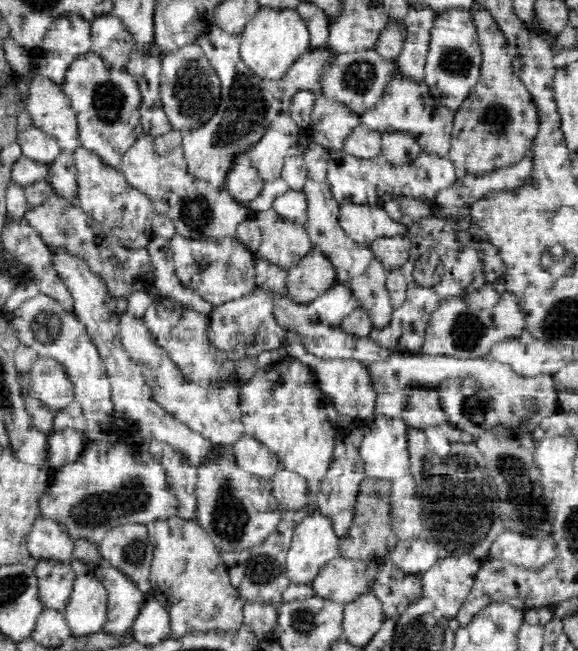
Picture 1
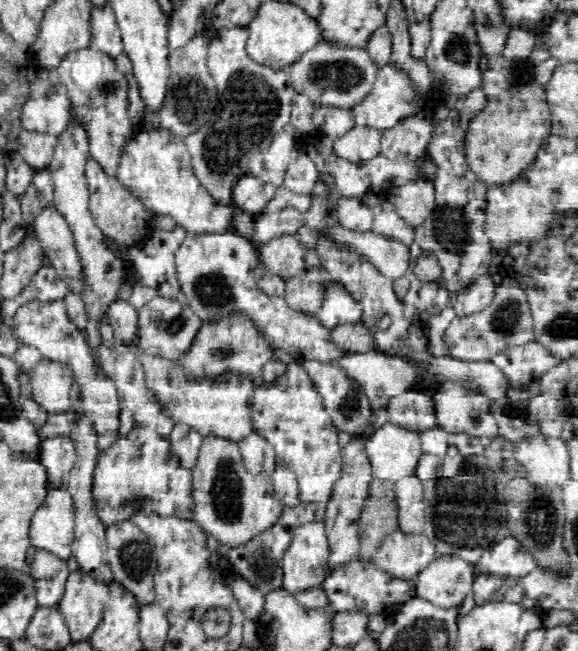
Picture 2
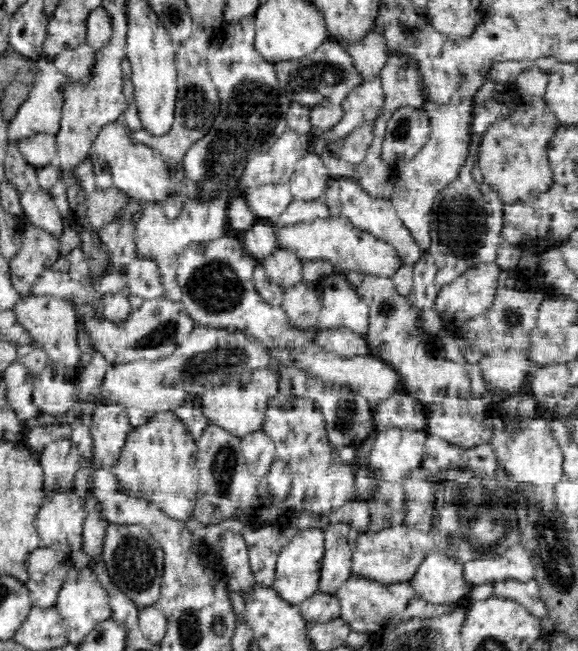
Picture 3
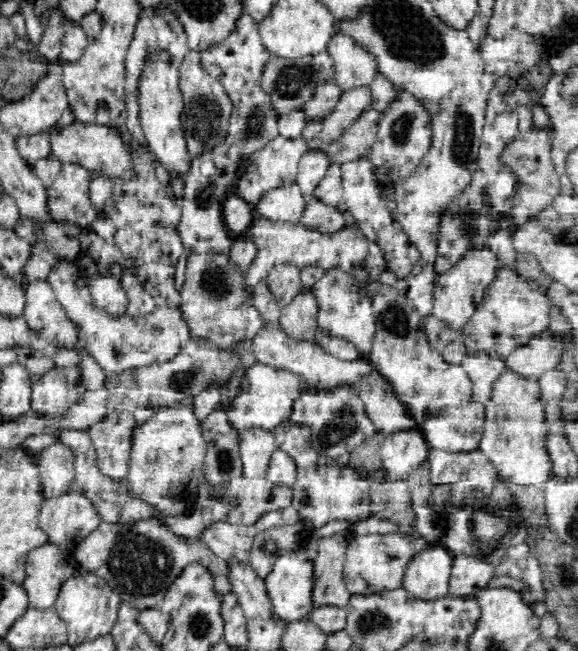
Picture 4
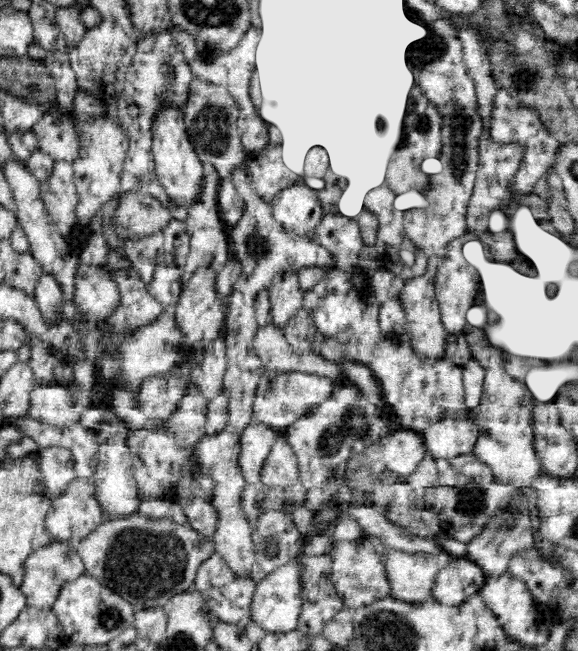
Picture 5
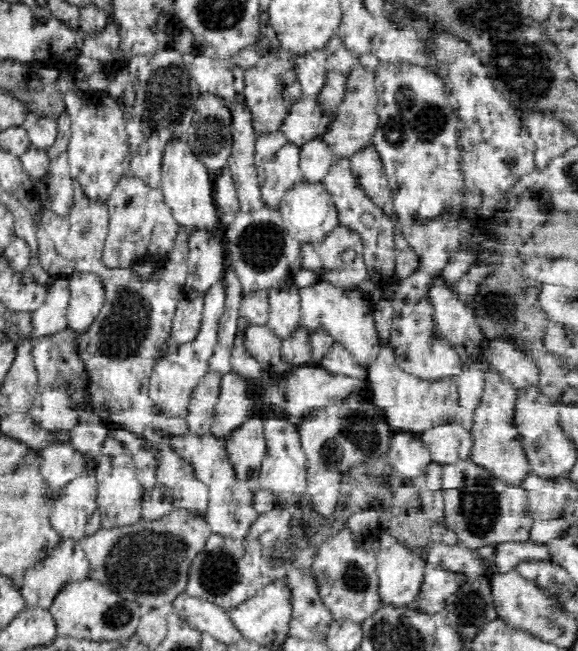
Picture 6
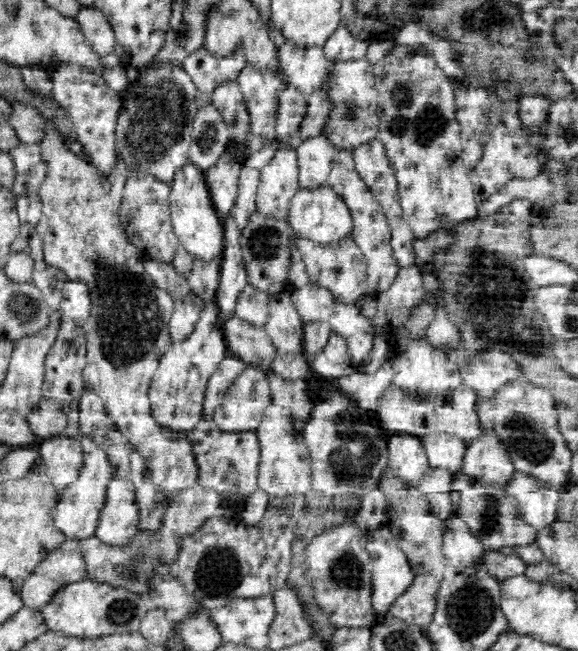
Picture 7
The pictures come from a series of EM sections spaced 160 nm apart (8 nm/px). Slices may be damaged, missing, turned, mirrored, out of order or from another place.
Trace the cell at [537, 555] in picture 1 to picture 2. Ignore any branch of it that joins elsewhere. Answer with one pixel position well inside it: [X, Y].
[508, 558]

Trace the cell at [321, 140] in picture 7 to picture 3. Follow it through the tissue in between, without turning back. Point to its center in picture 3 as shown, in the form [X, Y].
[310, 177]

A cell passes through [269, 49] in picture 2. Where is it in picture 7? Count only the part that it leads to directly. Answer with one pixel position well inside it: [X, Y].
[307, 12]

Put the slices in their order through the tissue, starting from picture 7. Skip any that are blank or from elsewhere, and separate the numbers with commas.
7, 6, 5, 4, 3, 2, 1

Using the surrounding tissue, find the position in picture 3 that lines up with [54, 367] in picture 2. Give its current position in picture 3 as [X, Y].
[54, 367]

